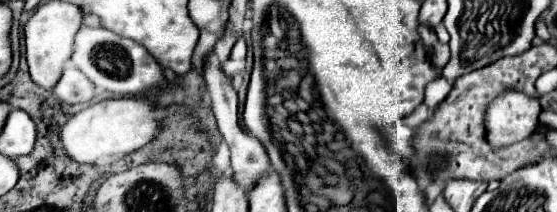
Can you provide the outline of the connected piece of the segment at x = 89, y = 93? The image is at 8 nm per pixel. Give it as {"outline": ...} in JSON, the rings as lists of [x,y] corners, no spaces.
{"outline":[[[65,68],[59,84],[53,88],[53,94],[67,104],[81,104],[93,100],[95,84],[91,84],[91,80],[87,80],[87,76],[77,68]]]}

